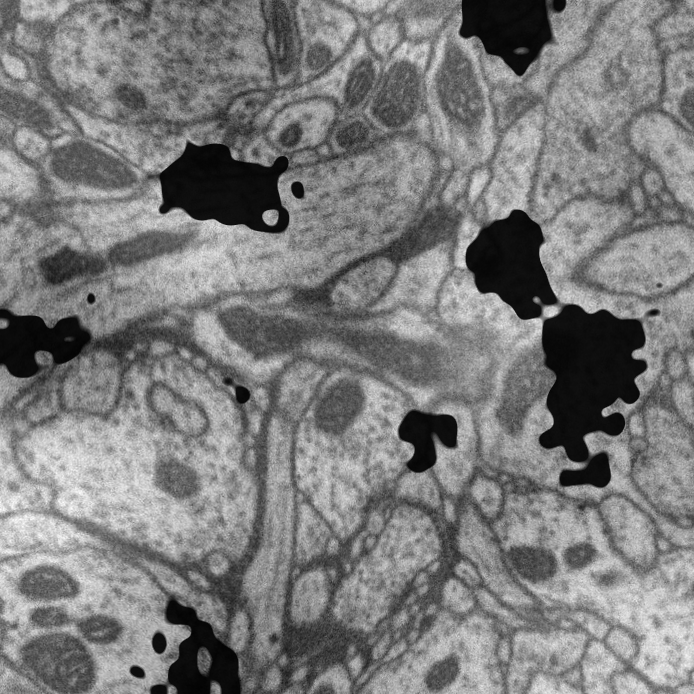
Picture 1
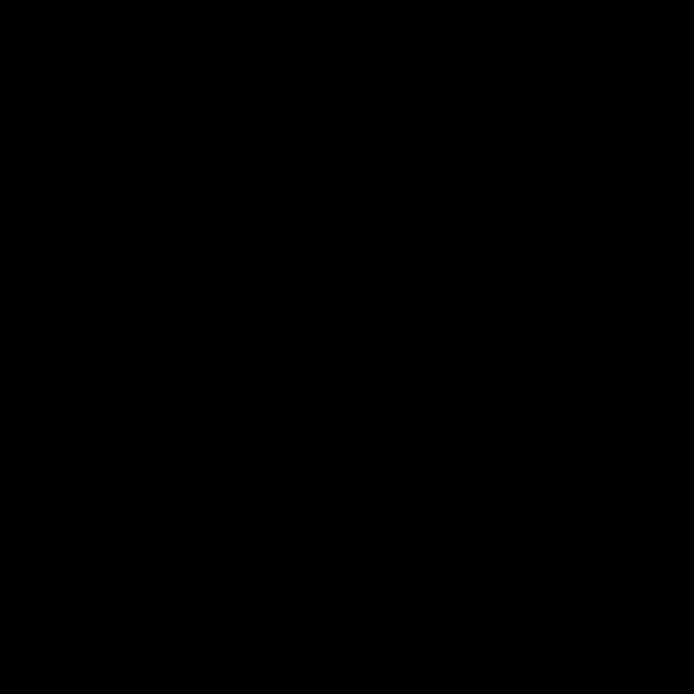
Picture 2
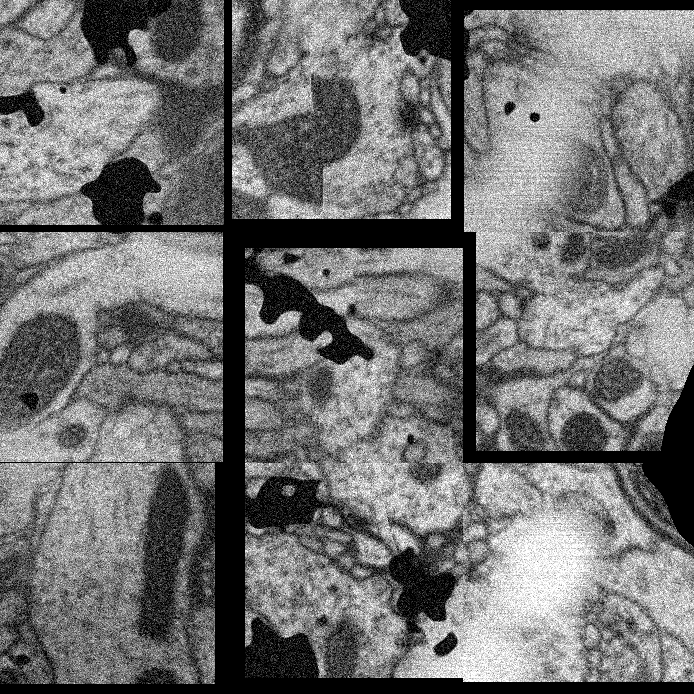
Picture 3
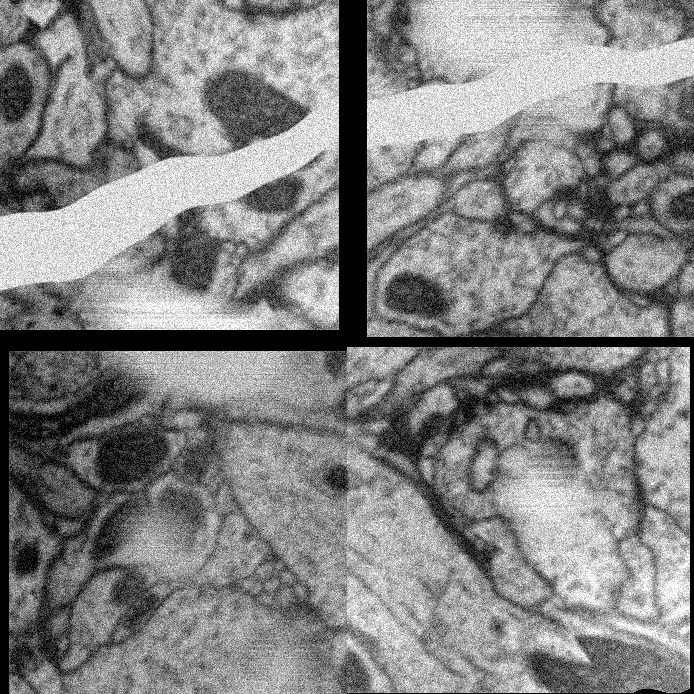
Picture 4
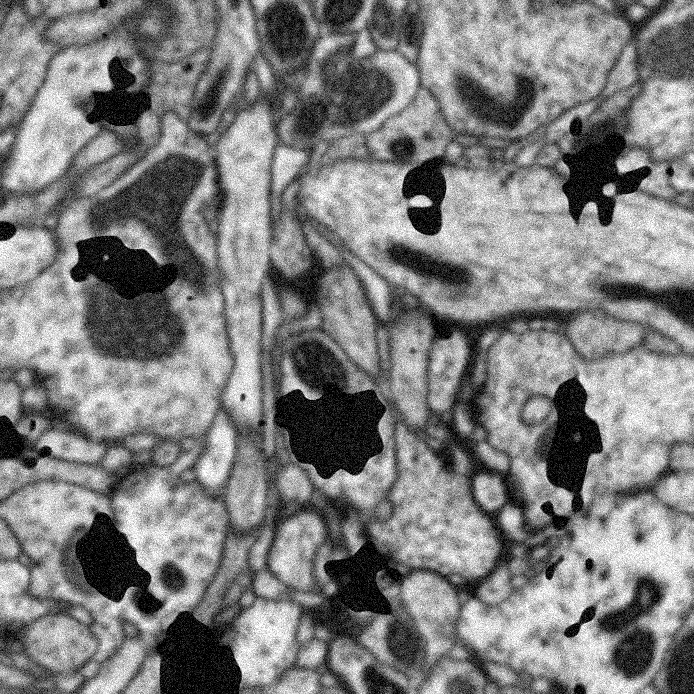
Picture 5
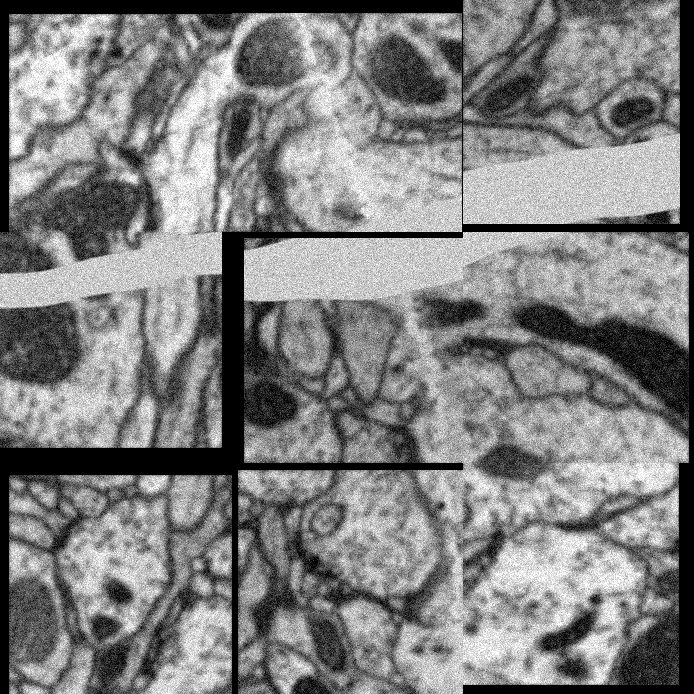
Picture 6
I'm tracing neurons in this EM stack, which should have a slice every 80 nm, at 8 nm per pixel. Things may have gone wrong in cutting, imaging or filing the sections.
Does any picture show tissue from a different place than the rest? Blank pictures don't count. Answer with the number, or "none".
none

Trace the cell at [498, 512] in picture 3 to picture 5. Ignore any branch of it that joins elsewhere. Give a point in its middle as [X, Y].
[432, 601]

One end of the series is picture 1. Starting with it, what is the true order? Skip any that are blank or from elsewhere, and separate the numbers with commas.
1, 4, 5, 6, 3

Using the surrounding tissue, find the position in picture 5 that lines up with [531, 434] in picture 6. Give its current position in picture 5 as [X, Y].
[593, 397]

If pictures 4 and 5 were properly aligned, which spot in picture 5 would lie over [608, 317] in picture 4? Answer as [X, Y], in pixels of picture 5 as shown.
[446, 542]

